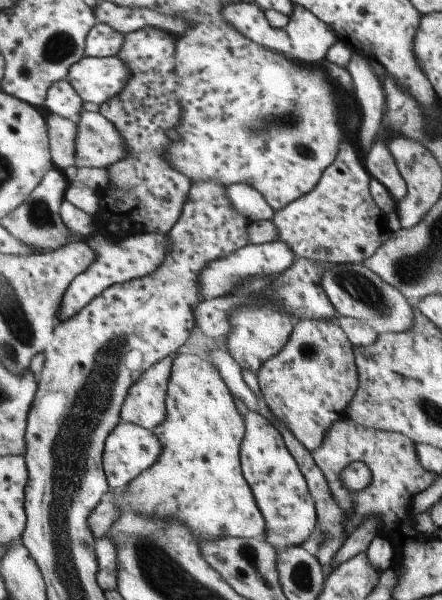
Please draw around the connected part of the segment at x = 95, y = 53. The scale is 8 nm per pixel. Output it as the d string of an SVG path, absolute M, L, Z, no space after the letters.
M97 22L89 32L86 55L96 58L117 56L124 43L124 33L115 31L111 25Z

